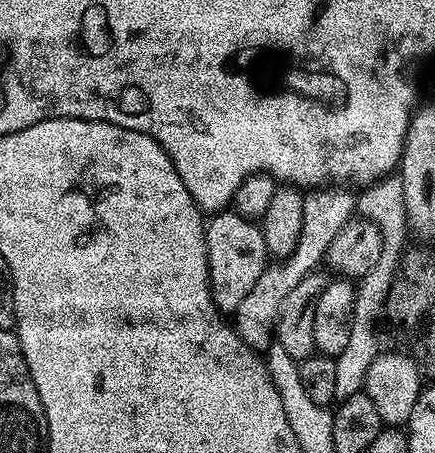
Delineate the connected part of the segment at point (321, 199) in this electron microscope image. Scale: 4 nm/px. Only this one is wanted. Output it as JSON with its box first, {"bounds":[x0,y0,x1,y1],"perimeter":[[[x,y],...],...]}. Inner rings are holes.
{"bounds":[232,186,356,354],"perimeter":[[[326,186],[321,190],[311,191],[306,196],[304,226],[300,226],[300,238],[292,254],[288,254],[277,262],[267,263],[256,286],[252,286],[251,292],[244,297],[244,302],[240,302],[240,306],[232,313],[234,331],[255,352],[262,354],[267,351],[275,339],[275,324],[284,298],[290,290],[295,289],[301,279],[319,267],[318,263],[321,265],[325,261],[326,251],[332,244],[332,238],[336,238],[336,234],[340,234],[342,227],[355,215],[356,196],[349,190],[351,191],[346,186]]]}

